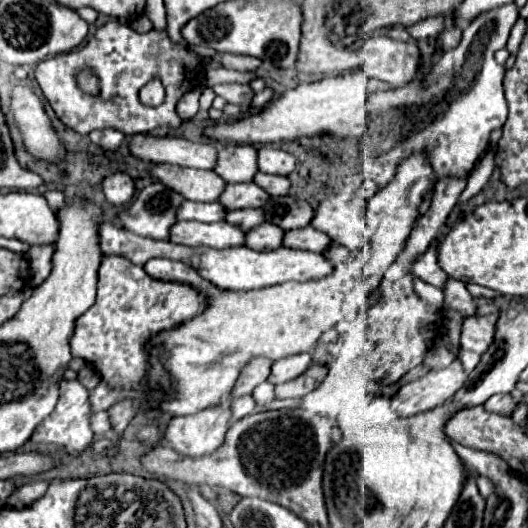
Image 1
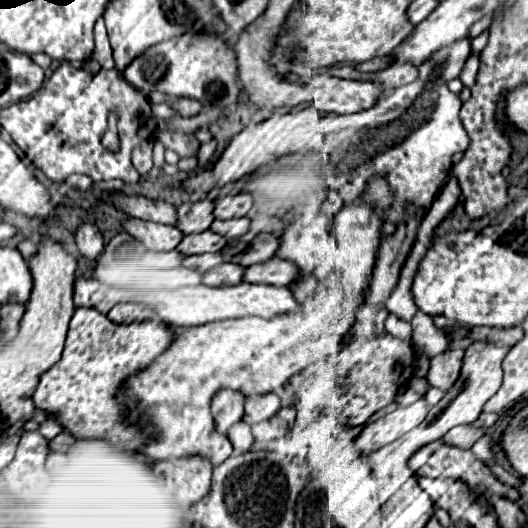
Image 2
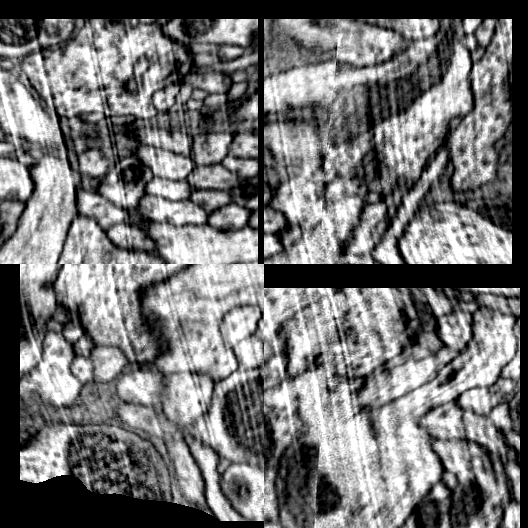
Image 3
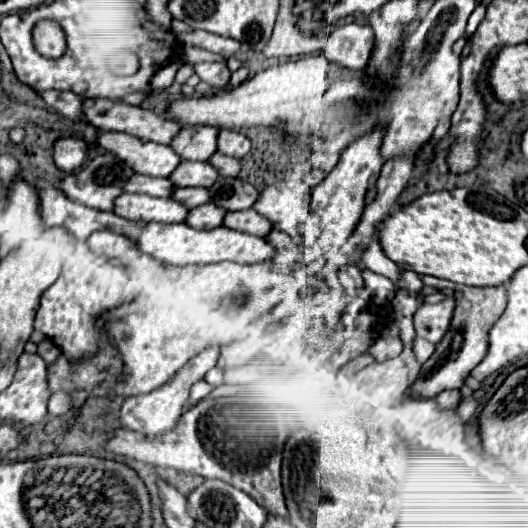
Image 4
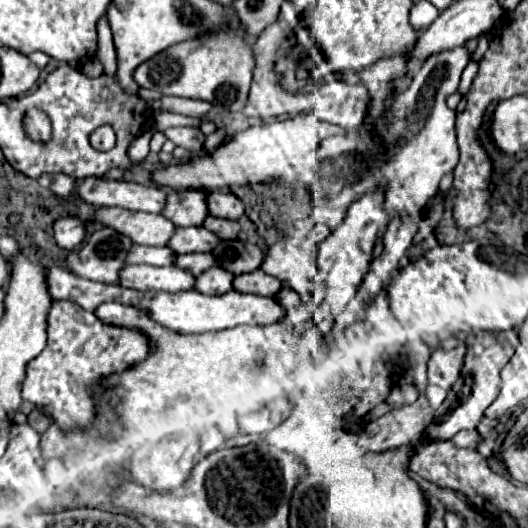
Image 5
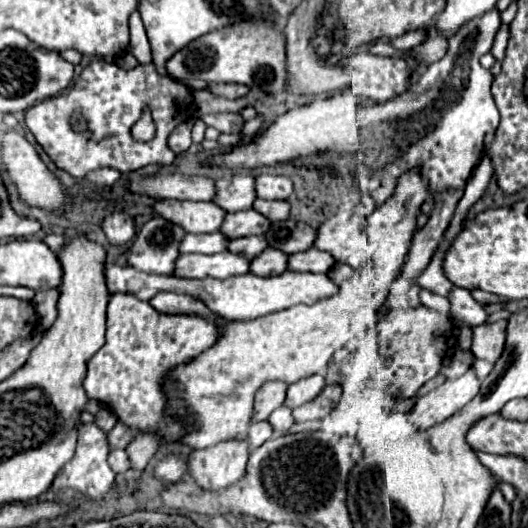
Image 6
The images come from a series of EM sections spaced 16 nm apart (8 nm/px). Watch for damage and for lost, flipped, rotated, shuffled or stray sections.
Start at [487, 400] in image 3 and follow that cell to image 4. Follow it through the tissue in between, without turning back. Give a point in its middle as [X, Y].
[452, 398]

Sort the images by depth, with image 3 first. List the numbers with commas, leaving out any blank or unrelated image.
3, 2, 6, 1, 5, 4

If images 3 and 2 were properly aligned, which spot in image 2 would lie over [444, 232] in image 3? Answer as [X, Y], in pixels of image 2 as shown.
[459, 265]

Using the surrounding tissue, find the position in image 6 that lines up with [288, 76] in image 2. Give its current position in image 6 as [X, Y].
[330, 57]

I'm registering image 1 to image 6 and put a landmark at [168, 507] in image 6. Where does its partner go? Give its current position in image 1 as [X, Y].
[143, 472]

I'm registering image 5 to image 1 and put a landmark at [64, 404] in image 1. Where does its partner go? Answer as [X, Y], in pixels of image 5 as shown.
[15, 448]

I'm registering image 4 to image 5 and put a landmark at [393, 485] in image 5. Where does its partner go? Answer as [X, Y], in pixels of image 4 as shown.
[385, 449]

